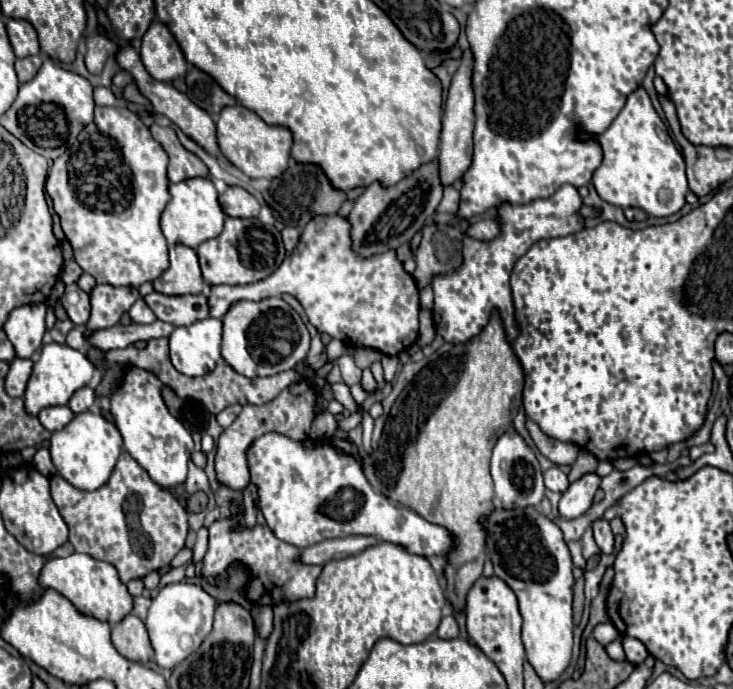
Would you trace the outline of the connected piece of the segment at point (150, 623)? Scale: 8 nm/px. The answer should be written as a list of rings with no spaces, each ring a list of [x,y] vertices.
[[[169,583],[161,587],[157,597],[153,597],[145,619],[145,627],[149,631],[155,649],[155,661],[159,663],[159,667],[173,669],[203,643],[213,627],[215,607],[217,599],[213,599],[195,583]]]

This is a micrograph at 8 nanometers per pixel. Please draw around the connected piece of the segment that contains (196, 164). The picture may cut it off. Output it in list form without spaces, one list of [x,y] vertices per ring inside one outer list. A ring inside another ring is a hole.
[[[153,123],[149,127],[149,131],[169,157],[167,177],[171,183],[179,183],[179,181],[189,179],[189,177],[207,177],[209,175],[205,163],[179,143],[179,139],[171,127],[161,127],[161,125]]]

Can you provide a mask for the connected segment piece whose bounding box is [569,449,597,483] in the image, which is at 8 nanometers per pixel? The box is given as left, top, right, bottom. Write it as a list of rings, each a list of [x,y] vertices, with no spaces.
[[[581,449],[579,455],[577,455],[577,459],[575,459],[575,463],[571,465],[569,481],[573,483],[573,481],[577,481],[581,475],[585,475],[585,473],[589,473],[589,471],[595,471],[595,469],[597,469],[597,457],[591,455],[589,451]]]

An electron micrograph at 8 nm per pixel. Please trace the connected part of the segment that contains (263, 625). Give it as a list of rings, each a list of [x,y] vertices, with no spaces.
[[[263,607],[261,613],[253,613],[253,619],[255,619],[257,627],[259,627],[259,635],[263,639],[267,639],[271,629],[273,629],[273,611],[271,611],[271,607]]]

